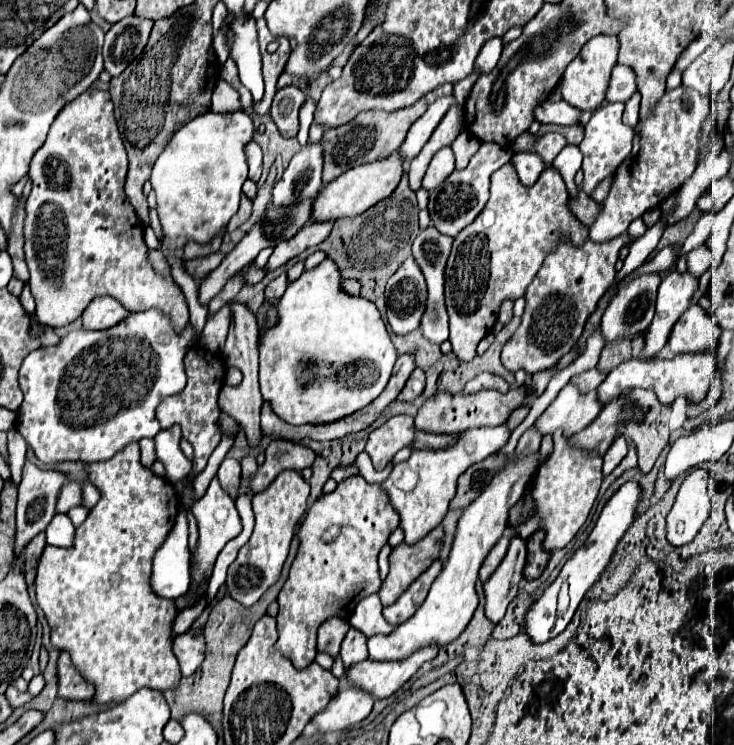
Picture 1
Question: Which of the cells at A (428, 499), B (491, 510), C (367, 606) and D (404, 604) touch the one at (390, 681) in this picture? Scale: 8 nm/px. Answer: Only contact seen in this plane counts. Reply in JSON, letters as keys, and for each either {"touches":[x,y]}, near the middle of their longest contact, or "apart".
{"A":"apart","B":{"touches":[407,656]},"C":"apart","D":"apart"}

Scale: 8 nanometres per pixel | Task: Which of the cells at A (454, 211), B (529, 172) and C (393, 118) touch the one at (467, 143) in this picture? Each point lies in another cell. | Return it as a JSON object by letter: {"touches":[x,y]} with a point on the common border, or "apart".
{"A":{"touches":[469,160]},"B":"apart","C":"apart"}

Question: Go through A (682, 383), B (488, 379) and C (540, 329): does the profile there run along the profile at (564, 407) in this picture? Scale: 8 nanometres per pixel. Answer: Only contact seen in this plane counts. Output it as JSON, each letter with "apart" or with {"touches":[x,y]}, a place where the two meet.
{"A":{"touches":[599,398]},"B":"apart","C":"apart"}

